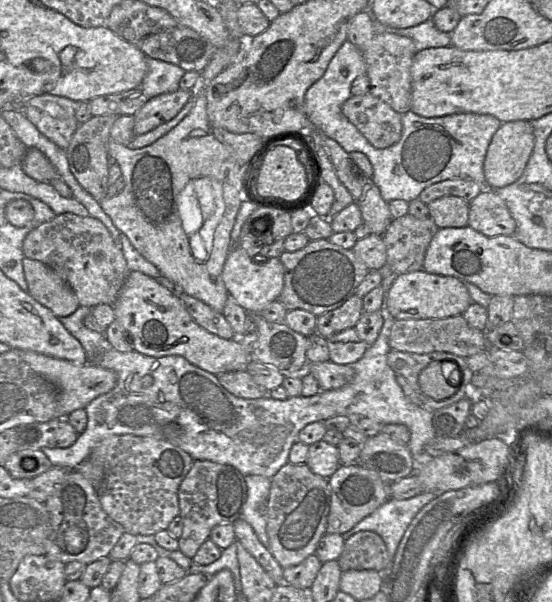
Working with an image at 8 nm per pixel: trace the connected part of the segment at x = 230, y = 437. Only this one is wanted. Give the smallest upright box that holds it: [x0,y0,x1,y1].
[41,255,435,478]

